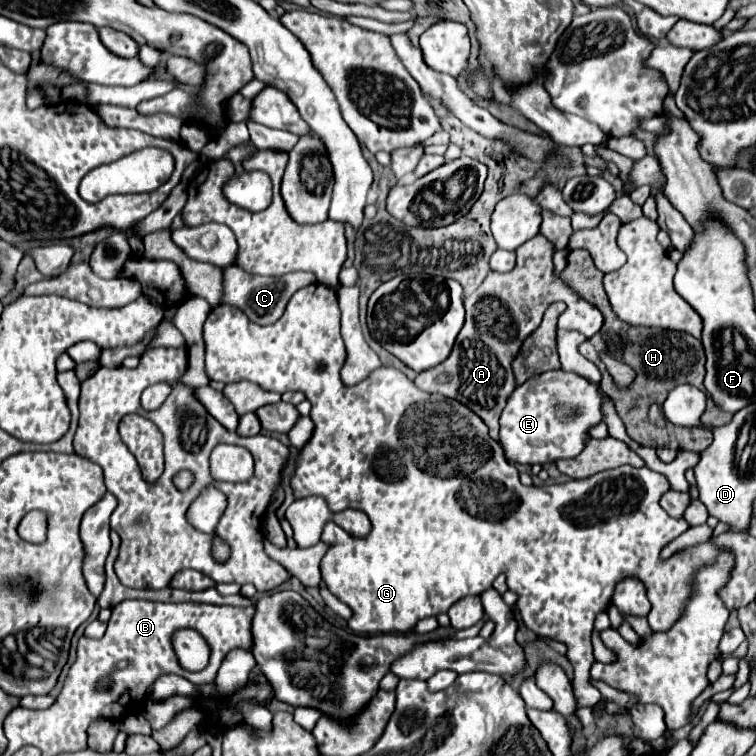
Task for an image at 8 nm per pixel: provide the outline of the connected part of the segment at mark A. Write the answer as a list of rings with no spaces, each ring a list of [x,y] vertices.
[[[537,234],[517,248],[517,264],[513,270],[503,274],[489,272],[485,282],[473,294],[465,296],[467,320],[455,340],[451,356],[439,366],[417,374],[415,386],[425,392],[437,392],[445,398],[463,402],[483,418],[483,422],[489,426],[489,434],[499,440],[499,414],[509,396],[505,390],[515,390],[517,386],[511,362],[517,356],[523,340],[541,324],[541,316],[547,306],[557,300],[567,304],[565,312],[561,314],[561,328],[573,328],[557,330],[557,350],[563,370],[575,372],[593,382],[601,382],[599,368],[579,352],[579,346],[601,330],[603,316],[593,304],[579,298],[575,290],[565,286],[565,282],[555,276],[553,244],[543,234]]]

